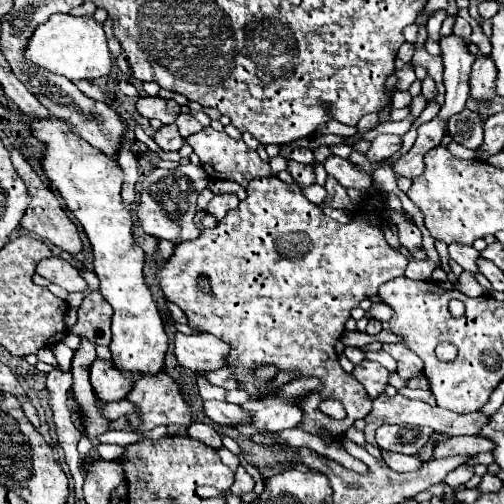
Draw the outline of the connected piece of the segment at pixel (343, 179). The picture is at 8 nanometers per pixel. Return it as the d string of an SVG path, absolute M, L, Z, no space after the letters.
M329 156L327 162L323 164L327 174L333 176L341 186L345 188L355 188L355 190L367 190L373 180L367 172L359 170L355 164L351 164L349 160L345 158L339 158L339 156Z

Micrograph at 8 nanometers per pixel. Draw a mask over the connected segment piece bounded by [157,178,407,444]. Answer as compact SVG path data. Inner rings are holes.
M255 178L247 186L247 200L239 202L235 210L229 210L215 228L203 228L199 238L177 244L171 258L157 270L157 280L165 298L185 312L189 326L199 332L213 334L229 344L231 350L227 356L227 366L233 368L239 388L251 398L261 400L279 390L271 388L271 378L265 380L253 376L253 370L261 366L275 366L279 372L287 370L295 372L297 378L317 378L321 382L321 388L301 396L297 406L303 412L303 422L299 428L323 438L325 444L341 440L339 436L357 418L365 418L373 406L363 386L339 366L335 342L345 330L351 308L359 306L359 302L367 296L375 296L383 282L403 276L407 266L407 256L395 252L385 242L381 228L365 222L367 216L377 216L379 212L383 212L383 200L379 196L367 198L363 202L363 210L351 224L337 224L329 220L319 206L309 202L297 184L285 184L279 178ZM201 276L209 278L211 294L199 294L197 278ZM327 398L339 400L345 406L345 420L331 420L319 410L319 404Z

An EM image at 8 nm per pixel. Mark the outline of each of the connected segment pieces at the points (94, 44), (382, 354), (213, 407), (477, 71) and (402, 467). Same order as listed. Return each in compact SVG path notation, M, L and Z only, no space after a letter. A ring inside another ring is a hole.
M53 14L45 24L35 30L29 46L25 48L25 58L35 66L51 70L53 74L67 76L69 80L95 80L99 76L107 76L113 68L103 26L95 22L93 16Z
M379 350L379 352L367 352L365 354L369 360L375 360L375 362L379 362L379 364L383 364L387 370L395 370L395 360L385 352L385 350Z
M203 400L203 410L219 426L229 426L235 422L243 422L243 418L247 418L247 412L241 410L241 406L219 400Z
M479 56L473 64L469 84L471 84L471 94L477 100L489 102L489 98L495 98L495 64L493 64L493 60Z
M381 450L381 456L385 460L385 464L395 470L395 472L411 472L411 470L419 470L421 460L417 456L403 456L403 454L391 454Z

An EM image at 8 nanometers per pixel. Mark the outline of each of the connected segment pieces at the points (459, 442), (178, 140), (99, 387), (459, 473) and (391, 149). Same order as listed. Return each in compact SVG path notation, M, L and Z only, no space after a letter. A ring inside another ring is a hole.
M453 436L435 448L435 458L455 456L455 454L491 452L493 448L495 448L495 442L485 438L485 436Z
M175 124L161 126L161 128L153 134L153 140L159 144L161 150L179 150L179 148L185 144L185 138L179 134L179 130L177 130Z
M103 360L93 362L89 382L99 404L123 400L133 386L133 378L123 378L123 374L119 374L119 370L113 368L113 362Z
M459 466L455 470L451 471L445 478L445 482L456 489L461 484L466 484L474 475L473 469L465 466Z
M381 134L371 142L369 152L365 154L371 162L381 162L391 158L397 150L401 148L401 138L399 136L389 136L389 134Z

